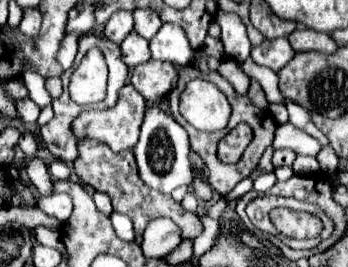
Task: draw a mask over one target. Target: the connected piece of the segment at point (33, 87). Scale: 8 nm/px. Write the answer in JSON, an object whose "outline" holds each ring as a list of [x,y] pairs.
{"outline":[[[27,70],[27,72],[23,74],[23,82],[25,82],[27,90],[29,90],[29,98],[31,98],[39,108],[51,104],[51,96],[49,96],[49,92],[47,92],[47,88],[45,88],[45,80],[41,80],[41,76],[37,76],[37,72]]]}

